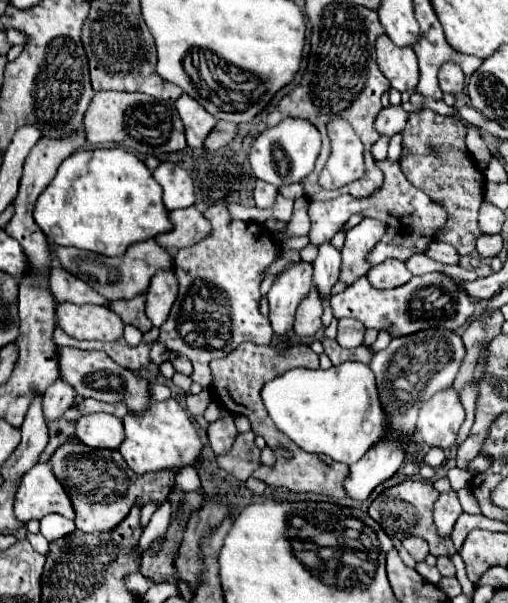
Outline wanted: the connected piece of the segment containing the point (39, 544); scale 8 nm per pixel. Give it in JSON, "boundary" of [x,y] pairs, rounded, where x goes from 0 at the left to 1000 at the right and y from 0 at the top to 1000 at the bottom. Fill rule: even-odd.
{"boundary":[[[57,884],[53,894],[57,894],[57,900],[65,904],[65,910],[69,910],[73,917],[81,917],[81,920],[96,920],[96,897],[93,897],[81,884],[73,884],[73,887]]]}

